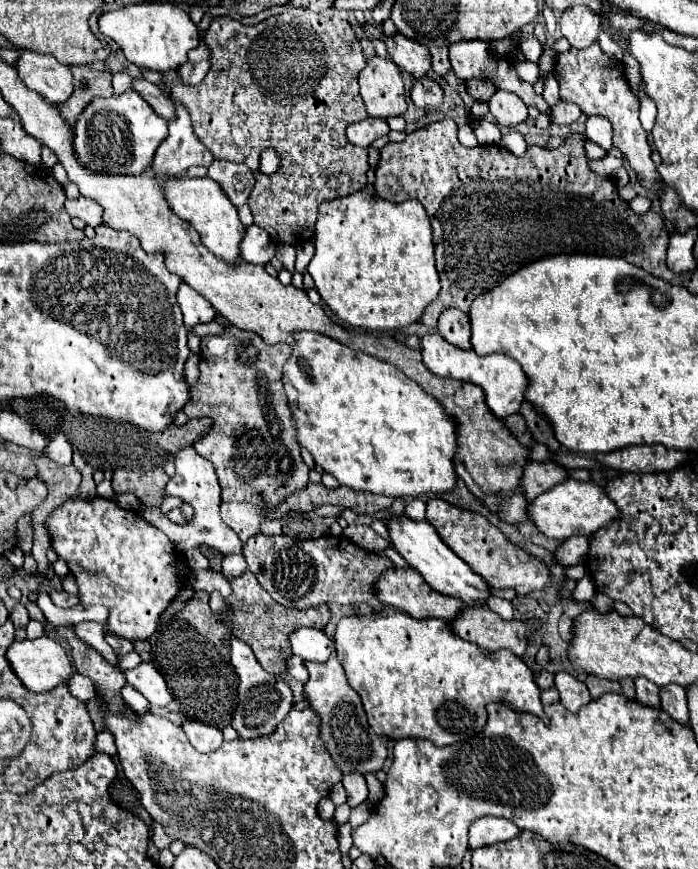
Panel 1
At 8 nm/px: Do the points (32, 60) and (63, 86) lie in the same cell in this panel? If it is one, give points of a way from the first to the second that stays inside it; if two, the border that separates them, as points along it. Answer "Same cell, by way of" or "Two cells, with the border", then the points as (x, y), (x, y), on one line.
Same cell, by way of (58, 68)

